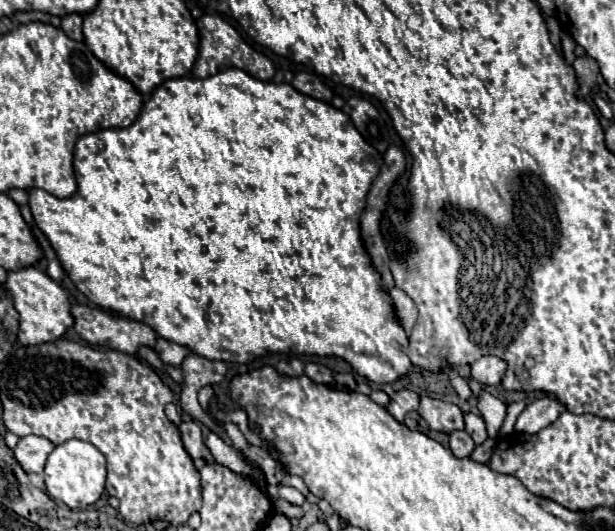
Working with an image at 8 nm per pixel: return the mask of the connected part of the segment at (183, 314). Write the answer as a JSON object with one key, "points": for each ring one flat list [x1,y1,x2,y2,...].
{"points":[[229,68,225,72,219,72,215,76,209,76,209,78,191,78,191,76,185,76,185,78,171,78,171,80,165,80,149,98,147,102,143,104,137,120,127,126,127,128,105,128,105,130,99,130,99,132,93,132,93,134,85,134,77,140,75,144,75,158,73,158,73,168,75,168,75,178,77,178,77,192,71,196,71,198,57,198,45,190,39,190,39,188,33,188,29,190,29,208,31,208,31,214,35,218,35,224,39,226,39,230,47,236,51,248,55,250,57,254,57,260,61,262,63,270,67,272,67,276,73,280,73,284,77,286,79,292,83,292,91,302,95,302,97,306,105,308,105,310,115,310,131,320,137,320,141,324,147,324,157,336,165,338,165,340,171,340,171,342,177,342,185,348,189,348,193,354,199,354,203,358,209,358,209,360,223,360,223,362,239,362,239,364,245,364,253,358,259,358,263,356,265,352,281,352,285,356,299,356,299,354,317,354,317,356,339,356,339,358,345,358,361,376,365,376,367,380,371,382,393,382,401,376,405,376,413,366,409,362,405,354,407,350,407,336,401,328,401,324,395,320,395,312,393,312,393,306,391,306,391,296,387,296,383,290,381,290,381,284,379,284,379,274,375,272,375,268,371,266,371,260,361,244,361,236,359,236,359,218,365,210,365,196,373,184,373,178,377,176,379,172,379,166,381,166,381,156,377,154,377,150,373,146,369,146,363,136,357,132,357,128,353,126,351,118,347,114,343,114,341,110,333,108,331,104,327,102,321,102,321,100,315,100,311,96,305,96,301,92,297,92,291,84,273,84,273,82,263,82,263,80,257,80,253,76,249,76,247,72,239,70,239,68]]}

